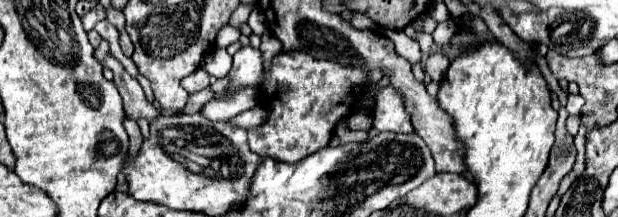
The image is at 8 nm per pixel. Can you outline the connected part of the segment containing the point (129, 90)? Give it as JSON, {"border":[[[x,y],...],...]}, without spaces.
{"border":[[[107,56],[103,66],[113,70],[113,74],[115,74],[113,82],[115,82],[115,86],[117,86],[121,98],[123,98],[123,106],[125,106],[125,112],[127,112],[129,118],[133,118],[133,120],[145,118],[147,122],[151,122],[159,116],[159,112],[153,108],[153,104],[145,98],[145,92],[139,86],[139,82],[133,80],[113,56]]]}

